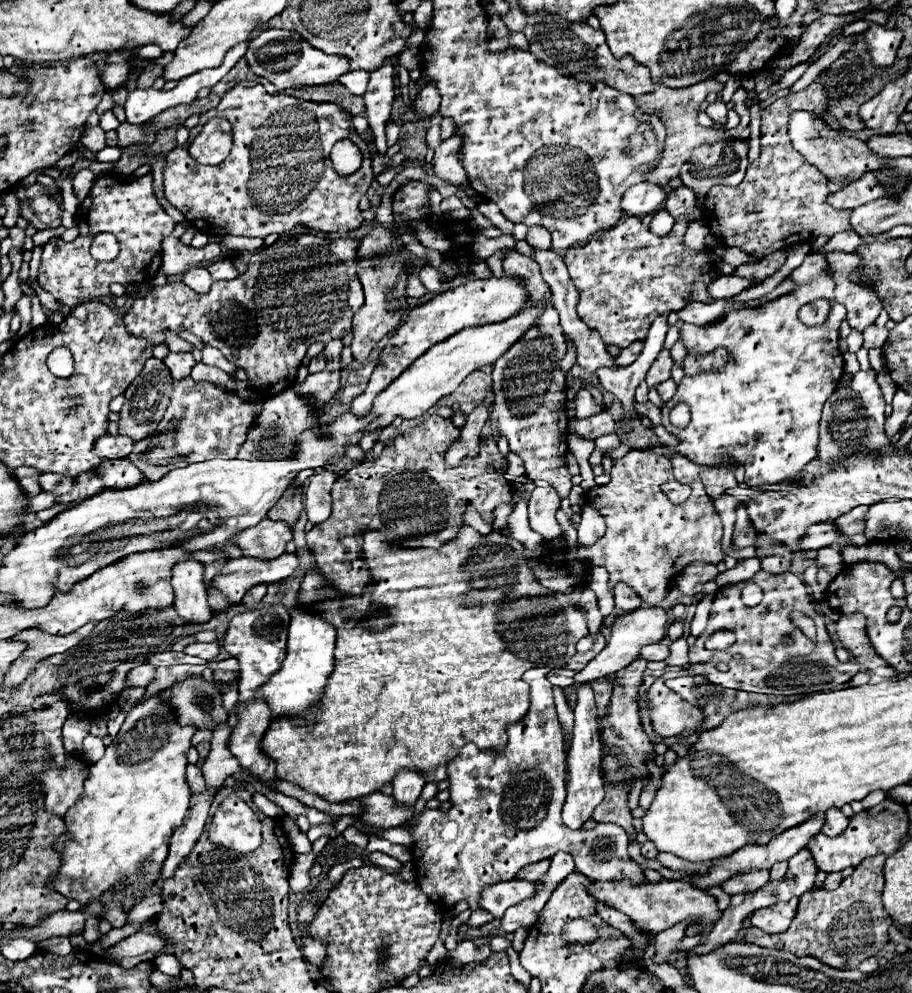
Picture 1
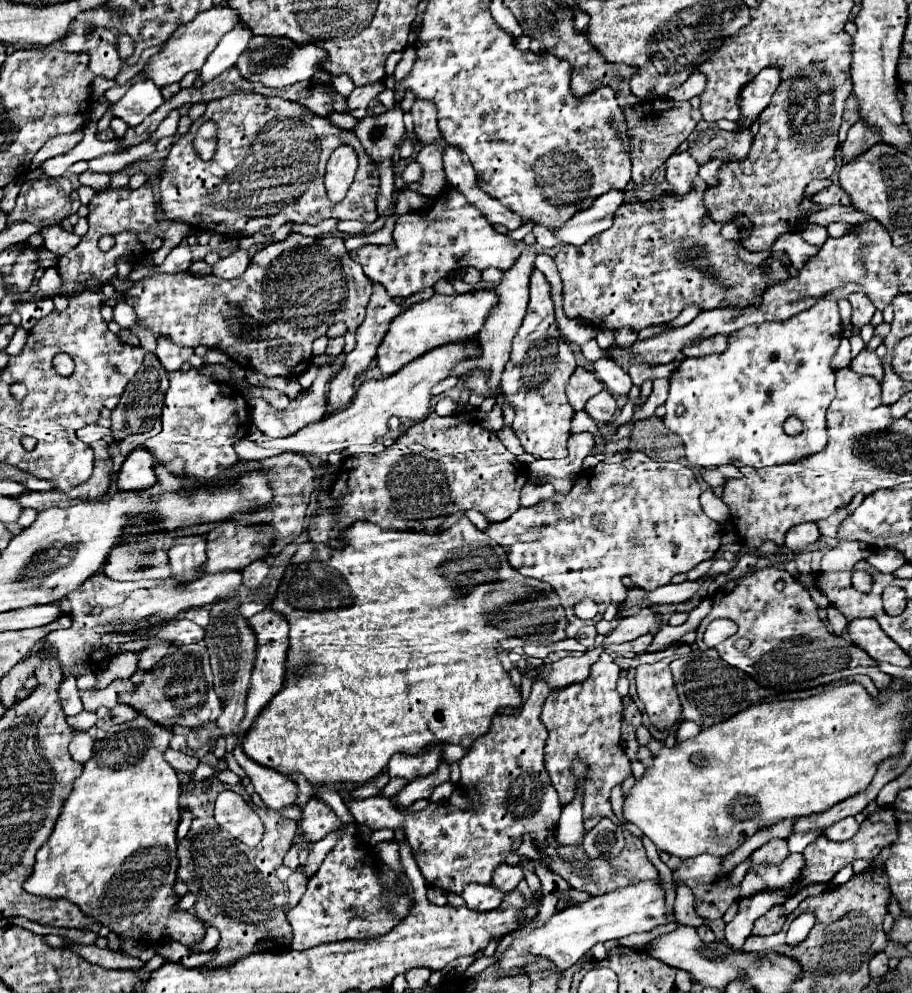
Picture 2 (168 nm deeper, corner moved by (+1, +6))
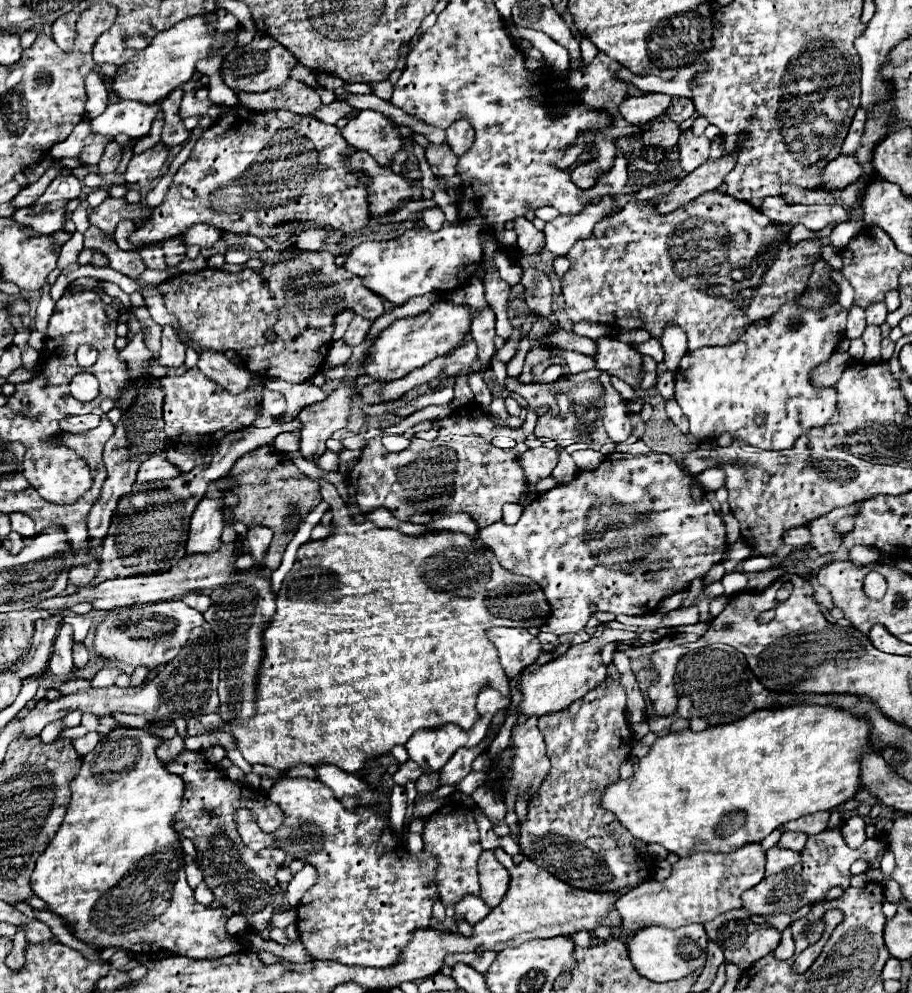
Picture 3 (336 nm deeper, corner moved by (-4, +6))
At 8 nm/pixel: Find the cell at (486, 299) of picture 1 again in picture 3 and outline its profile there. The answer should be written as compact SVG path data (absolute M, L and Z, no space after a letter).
M437 302L427 312L421 312L417 316L399 318L389 328L385 328L367 348L359 374L371 376L373 380L379 380L379 382L399 380L399 378L407 376L411 370L421 368L427 362L435 360L437 356L445 356L453 348L461 346L463 336L469 332L471 320L473 320L471 310L467 306L457 306L451 302Z

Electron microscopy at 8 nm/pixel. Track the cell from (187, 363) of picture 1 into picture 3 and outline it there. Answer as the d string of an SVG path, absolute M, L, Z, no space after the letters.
M171 326L163 328L163 336L161 336L161 350L159 350L159 364L161 366L171 366L171 368L179 368L185 360L185 346L179 340L179 336L175 334L175 330Z

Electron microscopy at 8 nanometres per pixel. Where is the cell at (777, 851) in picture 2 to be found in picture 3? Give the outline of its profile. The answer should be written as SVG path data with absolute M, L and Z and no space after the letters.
M785 832L779 840L779 846L785 846L789 850L795 850L795 852L801 852L803 846L807 842L807 834L805 832Z

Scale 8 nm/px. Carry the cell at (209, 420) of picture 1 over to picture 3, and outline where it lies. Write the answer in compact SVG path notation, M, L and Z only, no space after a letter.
M197 368L187 370L183 376L161 378L159 384L165 390L163 420L165 434L171 442L217 442L231 432L251 426L263 400L259 386L253 386L253 390L249 388L241 394L229 394L217 382L205 378L205 374L201 374Z

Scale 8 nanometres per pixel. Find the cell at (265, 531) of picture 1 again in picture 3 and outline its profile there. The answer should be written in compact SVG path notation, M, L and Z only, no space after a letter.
M223 544L213 554L187 554L167 572L107 580L107 582L99 584L97 588L87 586L87 588L81 588L79 592L75 592L71 596L47 598L45 602L37 604L37 608L45 608L49 612L55 612L55 610L63 610L63 608L73 608L79 602L91 602L93 608L97 608L97 610L115 610L115 608L129 610L129 608L137 608L137 606L159 602L159 600L173 600L173 598L183 596L183 594L193 592L193 590L209 590L209 588L215 588L215 586L221 586L221 584L229 584L231 578L237 574L233 570L233 564L235 564L237 556L239 556L237 544Z

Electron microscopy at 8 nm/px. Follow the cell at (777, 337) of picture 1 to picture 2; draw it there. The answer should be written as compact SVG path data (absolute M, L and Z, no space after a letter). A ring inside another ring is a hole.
M820 298L820 302L816 302L812 308L792 316L790 320L752 324L736 330L736 334L728 334L728 350L724 354L686 358L670 378L670 396L664 404L664 422L670 432L682 438L686 460L702 468L716 468L734 462L740 466L764 468L800 462L800 458L820 452L828 442L826 410L836 394L832 358L838 350L842 330L838 302ZM678 404L686 408L682 416L674 414ZM788 416L798 416L804 422L804 430L798 436L788 436L782 430Z

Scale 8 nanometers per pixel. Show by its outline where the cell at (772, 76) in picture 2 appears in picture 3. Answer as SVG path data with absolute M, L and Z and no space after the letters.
M731 154L729 158L707 160L701 168L689 172L669 194L665 194L659 202L659 208L663 210L663 214L667 214L709 190L717 190L723 184L723 178L733 168L733 164L735 164L735 154Z

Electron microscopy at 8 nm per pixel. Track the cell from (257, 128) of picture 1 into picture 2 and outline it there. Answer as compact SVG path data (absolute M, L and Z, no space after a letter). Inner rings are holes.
M234 90L224 98L212 100L206 104L206 112L190 126L188 134L182 134L178 144L170 146L168 156L164 158L164 170L160 176L160 204L168 220L182 220L196 230L204 230L220 236L252 236L254 226L252 220L264 216L290 216L294 212L294 222L298 224L318 224L326 218L338 220L360 220L374 222L378 218L376 212L376 192L378 192L378 168L364 154L360 140L352 130L342 130L330 124L330 118L320 118L304 110L304 106L296 106L296 102L288 102L282 98L266 98L254 90ZM214 120L218 124L218 150L212 160L204 162L192 148L192 138L202 122ZM340 144L350 144L358 152L358 172L356 178L342 202L332 202L324 188L324 170L332 150Z

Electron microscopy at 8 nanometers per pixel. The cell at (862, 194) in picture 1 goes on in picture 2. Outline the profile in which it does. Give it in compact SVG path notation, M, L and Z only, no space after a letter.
M832 184L828 188L822 188L810 200L816 202L816 204L820 204L820 206L830 206L830 204L844 204L844 206L848 206L850 204L848 194L844 194L844 190L838 184Z

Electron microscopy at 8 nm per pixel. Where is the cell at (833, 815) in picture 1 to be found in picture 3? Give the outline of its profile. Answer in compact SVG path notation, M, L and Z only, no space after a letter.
M857 814L851 816L841 826L841 834L843 834L845 842L849 844L849 848L859 848L867 840L867 836L865 836L865 820L861 816L857 816Z

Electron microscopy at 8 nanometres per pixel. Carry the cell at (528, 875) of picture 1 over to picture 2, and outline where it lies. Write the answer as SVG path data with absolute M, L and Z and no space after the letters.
M500 864L496 870L494 870L494 876L492 876L492 884L502 888L504 892L510 892L518 886L518 882L524 880L524 872L520 866L510 866L510 864Z

